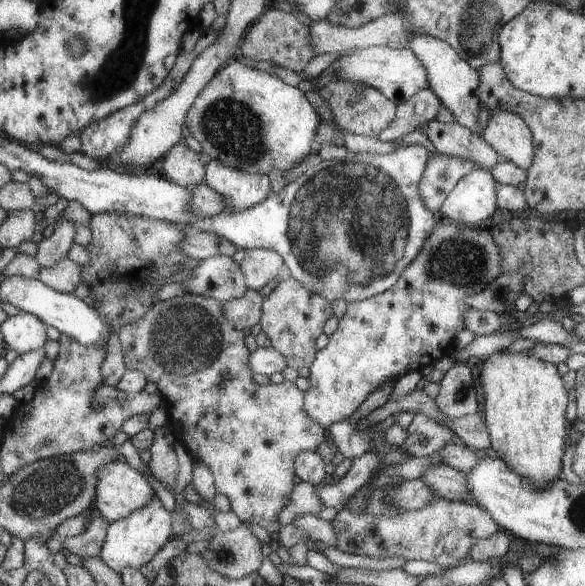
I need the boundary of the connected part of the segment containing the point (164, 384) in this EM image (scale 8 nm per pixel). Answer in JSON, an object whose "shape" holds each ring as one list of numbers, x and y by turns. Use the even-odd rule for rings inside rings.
{"shape":[[247,289,241,298,232,298,225,302,218,301,208,296,185,292,179,296,153,303,152,308,150,308,140,320,119,327,117,335,121,340,121,349,123,350,123,356,125,356,125,368,127,368,127,370,141,369,145,378,149,382,155,383,159,392,165,397,166,408,170,417,169,426,174,432,176,442,186,448,192,460,208,468,208,471,212,474,216,491,229,498,232,511,243,522,247,522,250,525,259,524,264,527,269,534,276,536,282,529,281,523,279,522,279,515,285,508,285,505,288,504,288,498,295,488,295,481,293,481,296,476,295,459,297,459,297,455,303,451,317,452,319,445,328,441,328,431,305,411,306,393,300,391,295,383,284,380,283,383,279,383,279,385,258,385,253,381,253,373,251,373,252,367,249,367,249,349,245,347,245,333,243,333,243,327,251,328,255,326,255,323,259,323,263,304,263,297,257,291,251,289]]}

